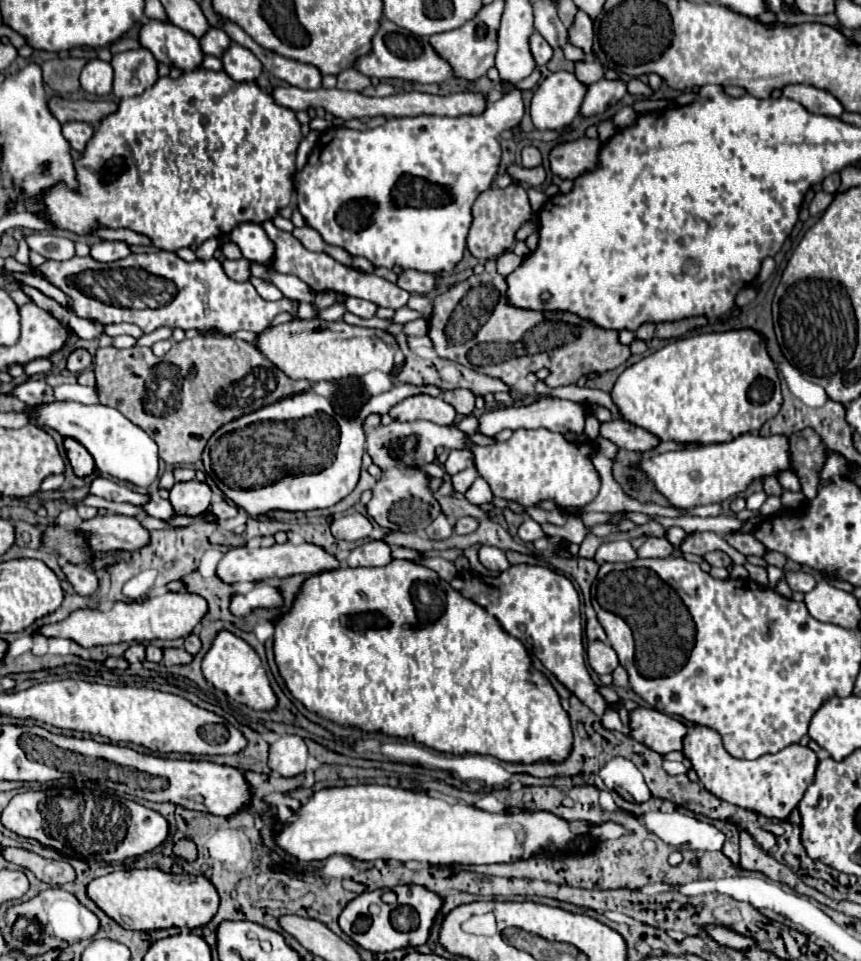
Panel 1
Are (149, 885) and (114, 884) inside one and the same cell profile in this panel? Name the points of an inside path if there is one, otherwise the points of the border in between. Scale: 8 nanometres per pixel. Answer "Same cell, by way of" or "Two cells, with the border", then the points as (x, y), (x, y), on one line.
Same cell, by way of (121, 895)

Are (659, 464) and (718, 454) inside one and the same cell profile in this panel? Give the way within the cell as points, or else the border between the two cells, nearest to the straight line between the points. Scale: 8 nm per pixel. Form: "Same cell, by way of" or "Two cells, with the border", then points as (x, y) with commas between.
Same cell, by way of (689, 454)

